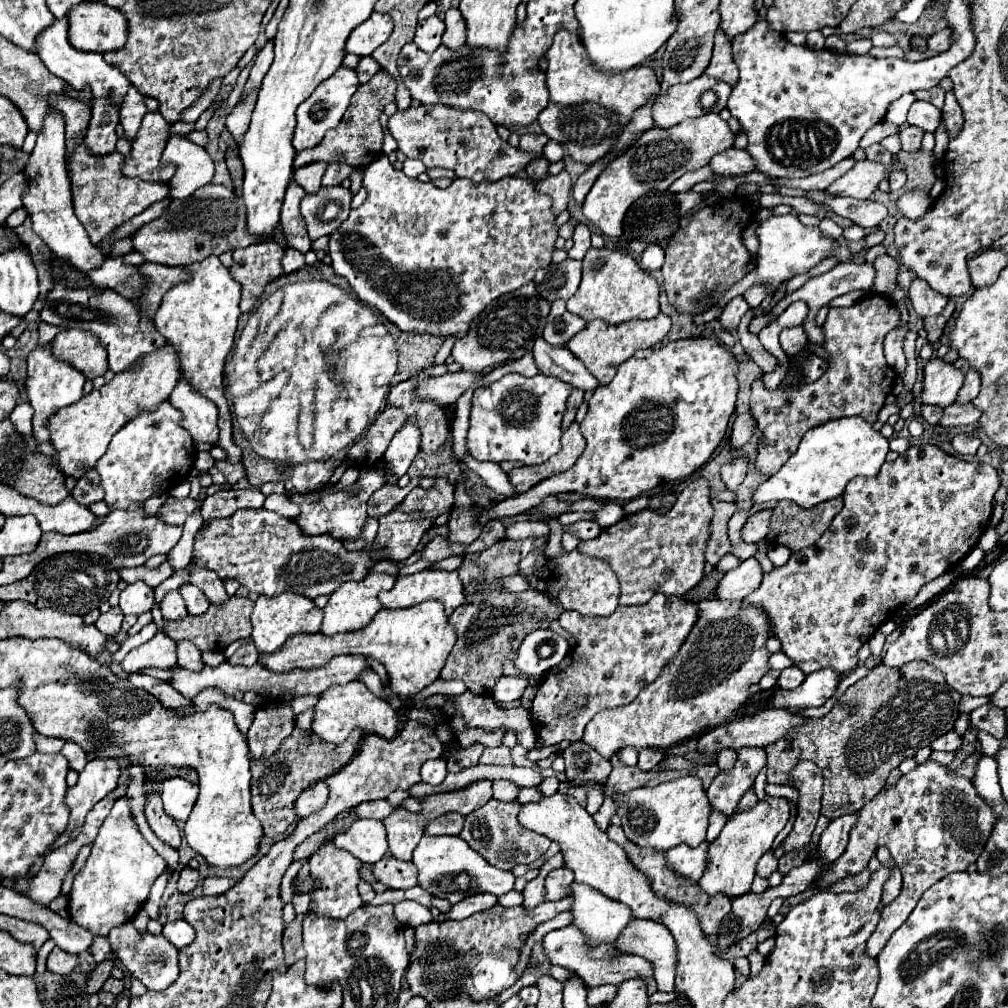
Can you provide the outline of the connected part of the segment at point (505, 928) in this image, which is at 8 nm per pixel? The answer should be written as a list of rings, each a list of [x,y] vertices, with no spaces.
[[[572,899],[556,903],[542,903],[534,913],[526,913],[522,907],[506,909],[502,905],[480,911],[464,921],[434,921],[416,929],[416,949],[410,955],[410,967],[406,971],[408,987],[414,995],[426,1001],[468,993],[474,1001],[496,997],[500,991],[512,987],[524,973],[516,973],[516,965],[522,955],[522,947],[536,927],[550,921],[562,911],[572,909]]]

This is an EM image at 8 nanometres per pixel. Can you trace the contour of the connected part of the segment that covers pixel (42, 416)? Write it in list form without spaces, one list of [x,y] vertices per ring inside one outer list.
[[[52,343],[38,345],[38,347],[34,347],[30,351],[30,355],[28,355],[26,393],[28,393],[30,405],[34,407],[34,419],[32,419],[32,423],[34,423],[34,437],[36,437],[36,441],[50,441],[46,419],[50,415],[54,415],[60,407],[76,403],[84,395],[84,391],[82,391],[84,383],[86,383],[86,377],[76,367],[72,367],[70,363],[66,363],[62,359],[56,359],[52,355]]]

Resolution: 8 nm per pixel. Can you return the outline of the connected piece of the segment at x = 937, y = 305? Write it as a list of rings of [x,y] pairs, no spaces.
[[[918,277],[912,281],[912,285],[908,289],[908,299],[920,317],[938,315],[940,311],[944,311],[946,303],[948,303],[948,297],[934,291],[924,279],[918,279]]]

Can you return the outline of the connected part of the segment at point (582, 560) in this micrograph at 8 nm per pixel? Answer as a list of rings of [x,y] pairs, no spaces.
[[[562,549],[558,557],[546,557],[544,551],[532,551],[520,563],[520,575],[528,581],[530,589],[548,595],[548,599],[562,609],[574,609],[584,617],[608,617],[618,607],[620,583],[608,561],[584,555],[578,549]]]

